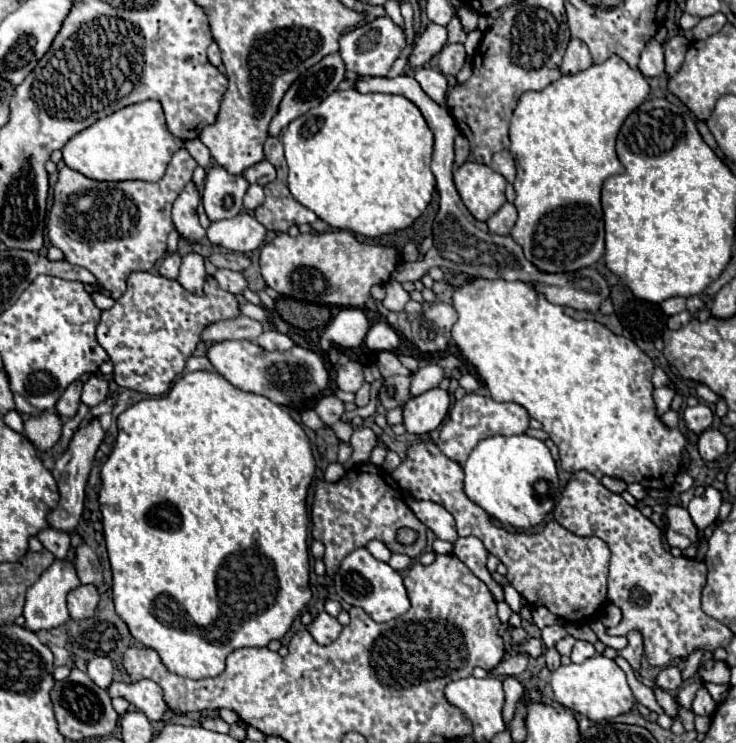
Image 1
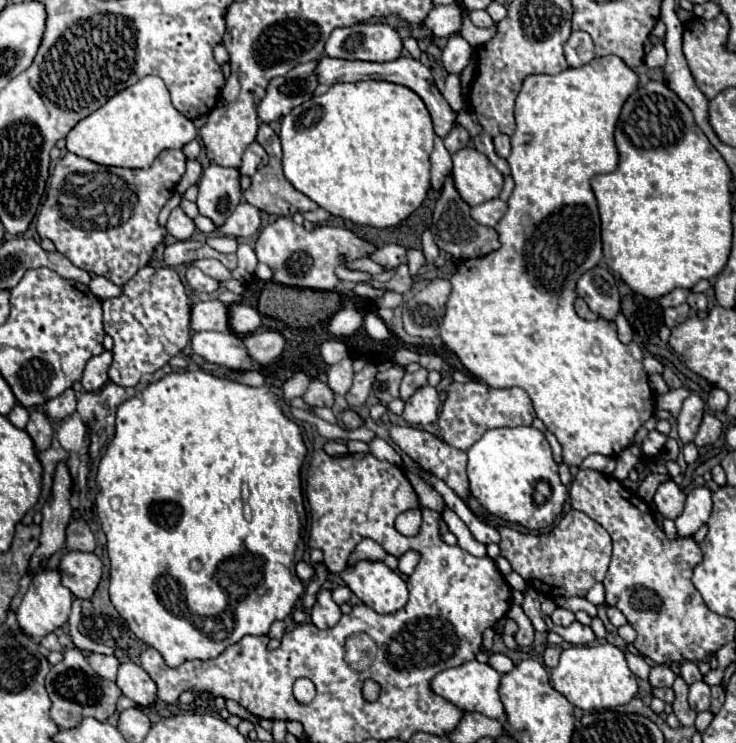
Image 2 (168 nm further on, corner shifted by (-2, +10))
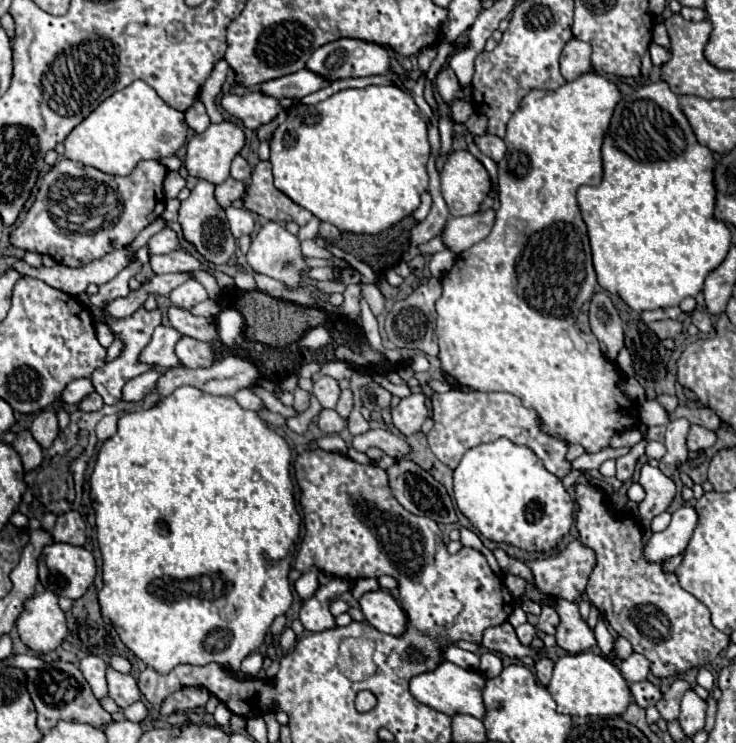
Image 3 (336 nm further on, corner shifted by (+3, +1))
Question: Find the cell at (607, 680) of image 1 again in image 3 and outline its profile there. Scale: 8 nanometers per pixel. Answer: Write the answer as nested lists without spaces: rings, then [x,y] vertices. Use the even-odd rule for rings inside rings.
[[[580,652],[574,656],[566,654],[558,658],[548,692],[558,704],[556,710],[568,716],[620,716],[632,700],[628,682],[620,670],[610,660],[594,652]]]

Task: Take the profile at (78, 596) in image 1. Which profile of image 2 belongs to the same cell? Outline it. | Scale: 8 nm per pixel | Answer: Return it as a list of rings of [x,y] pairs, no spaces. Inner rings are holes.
[[[67,551],[57,571],[61,573],[61,583],[79,599],[89,599],[101,579],[101,559],[95,553]]]

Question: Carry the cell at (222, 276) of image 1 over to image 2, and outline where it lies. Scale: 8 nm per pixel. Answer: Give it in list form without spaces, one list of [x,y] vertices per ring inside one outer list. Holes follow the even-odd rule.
[[[199,259],[199,261],[191,261],[189,265],[195,265],[199,267],[205,275],[217,279],[217,281],[225,281],[225,279],[231,279],[231,271],[227,267],[223,267],[219,261],[215,259]]]

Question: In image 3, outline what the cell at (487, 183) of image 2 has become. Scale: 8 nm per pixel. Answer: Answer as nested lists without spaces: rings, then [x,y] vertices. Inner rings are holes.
[[[458,150],[448,156],[440,180],[442,196],[452,216],[476,214],[492,188],[490,174],[468,150]]]

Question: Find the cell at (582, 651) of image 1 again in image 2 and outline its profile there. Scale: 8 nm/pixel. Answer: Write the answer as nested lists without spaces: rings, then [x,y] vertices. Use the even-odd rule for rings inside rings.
[[[545,616],[545,622],[551,631],[559,633],[571,645],[589,645],[595,639],[595,633],[591,631],[591,627],[581,625],[579,621],[573,621],[568,627],[562,627],[555,625],[549,616]]]

